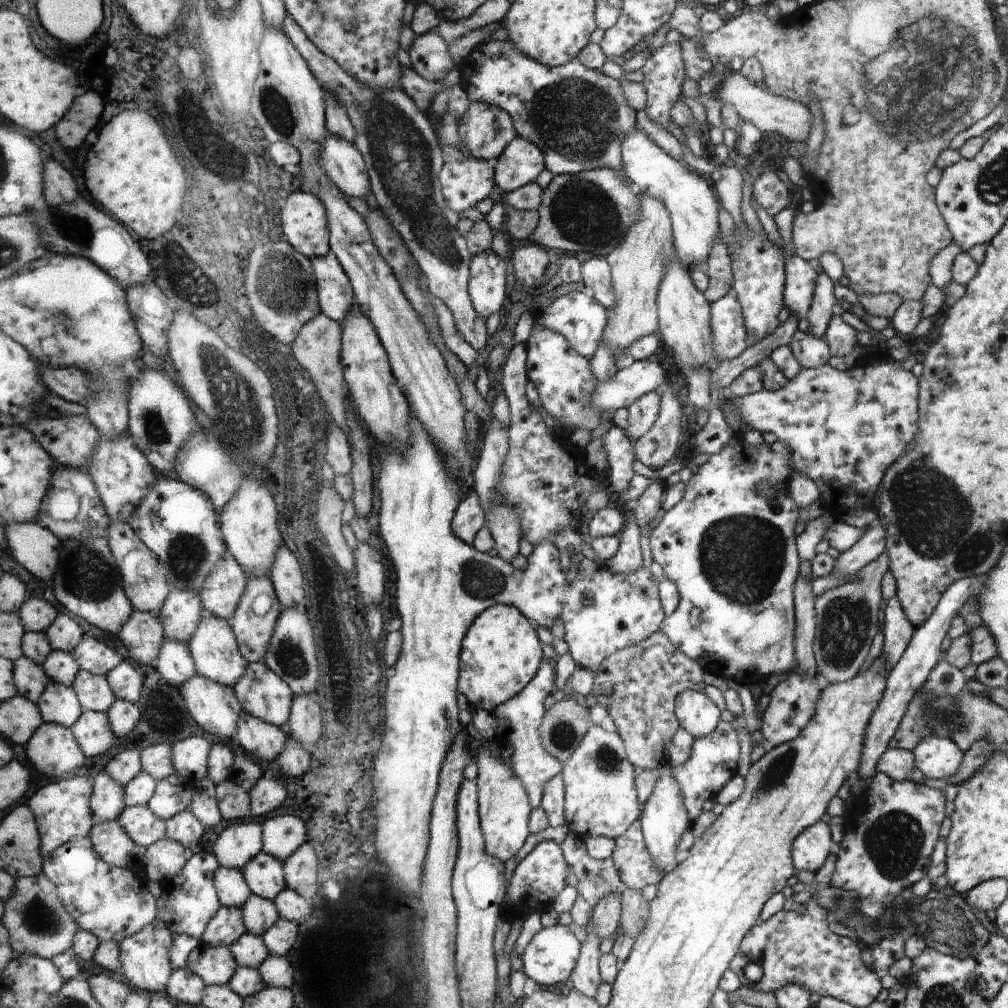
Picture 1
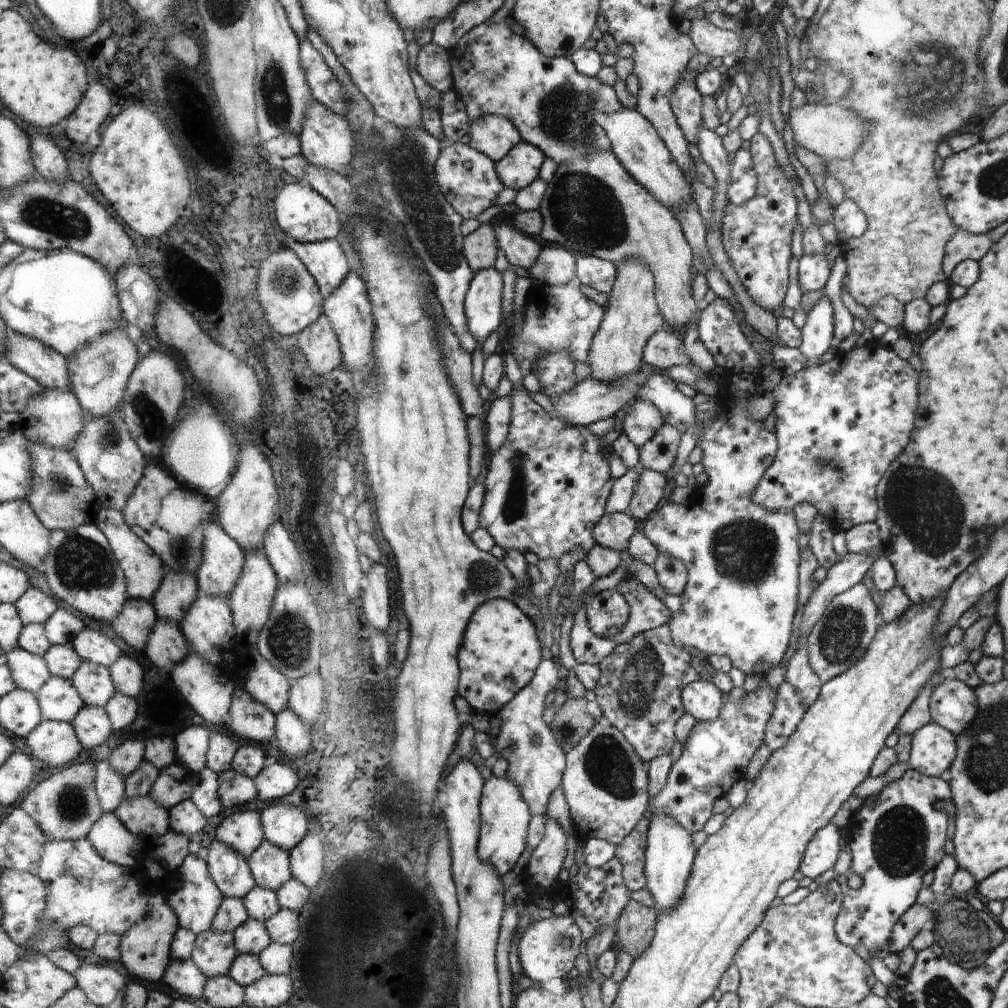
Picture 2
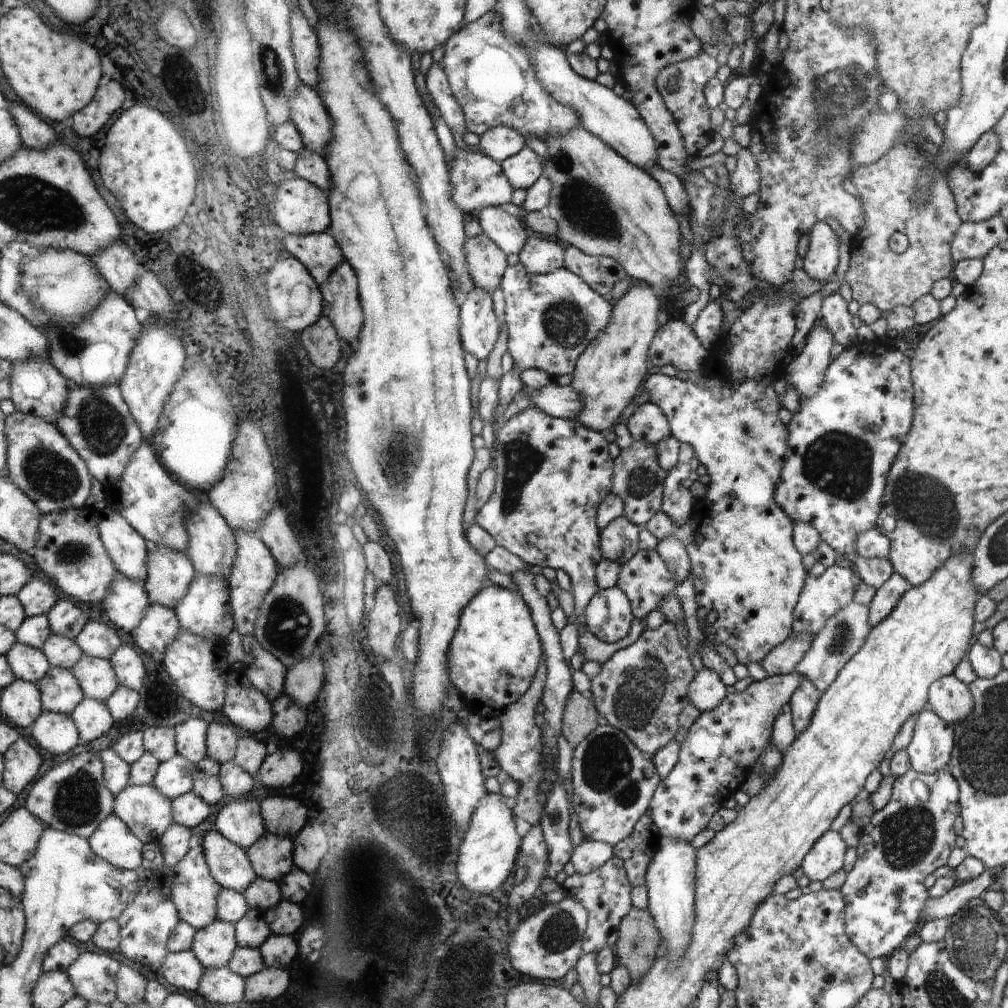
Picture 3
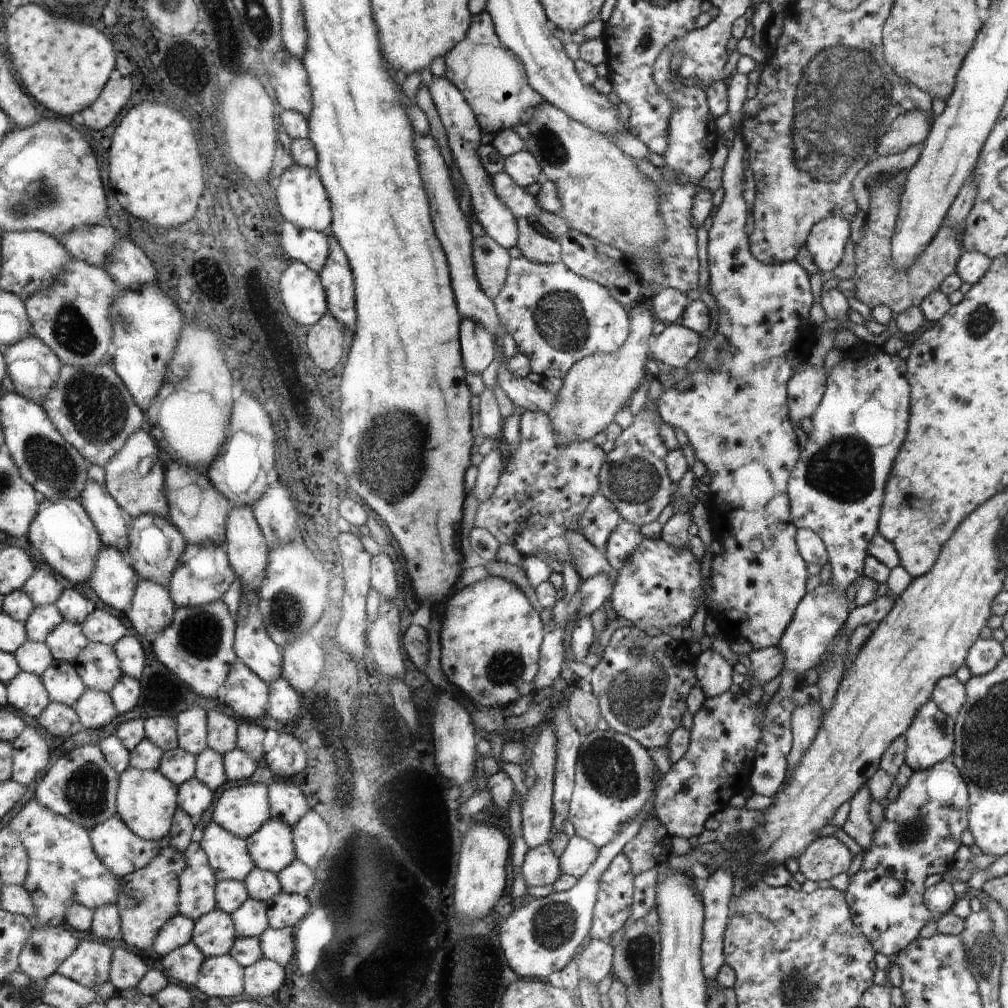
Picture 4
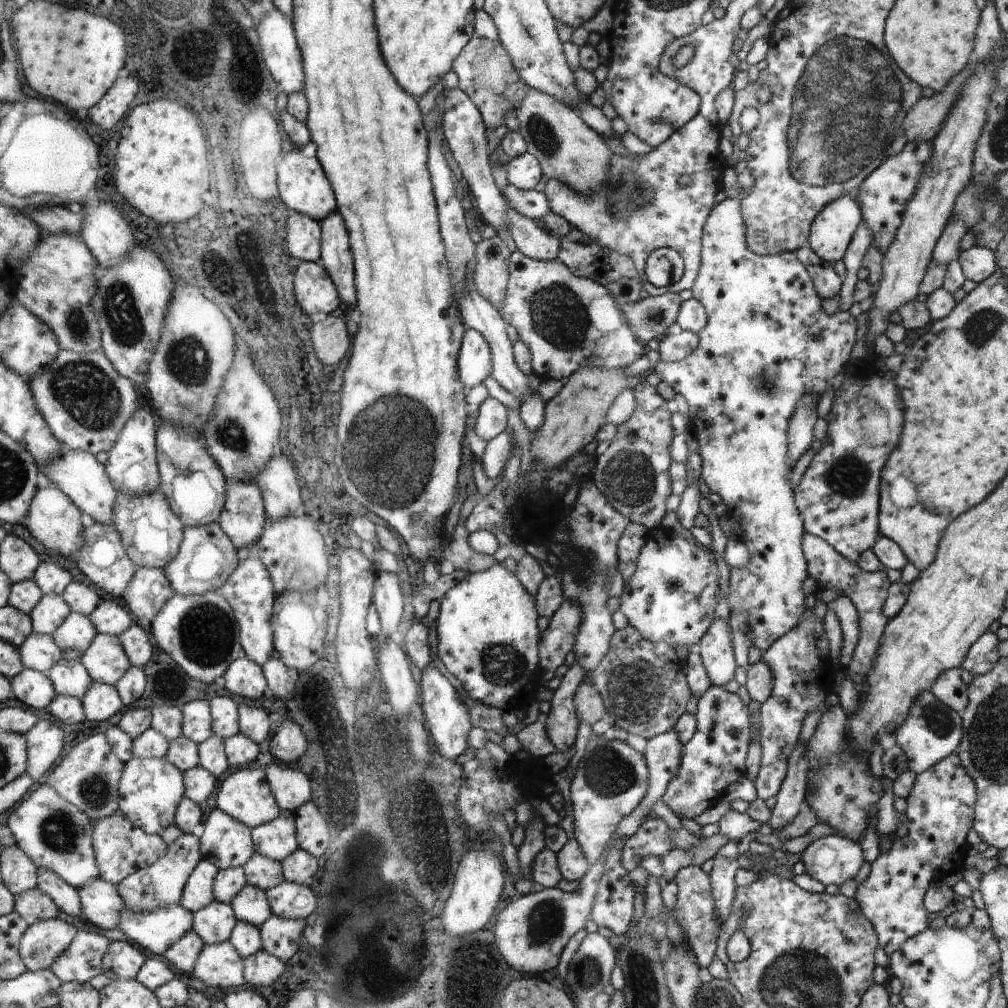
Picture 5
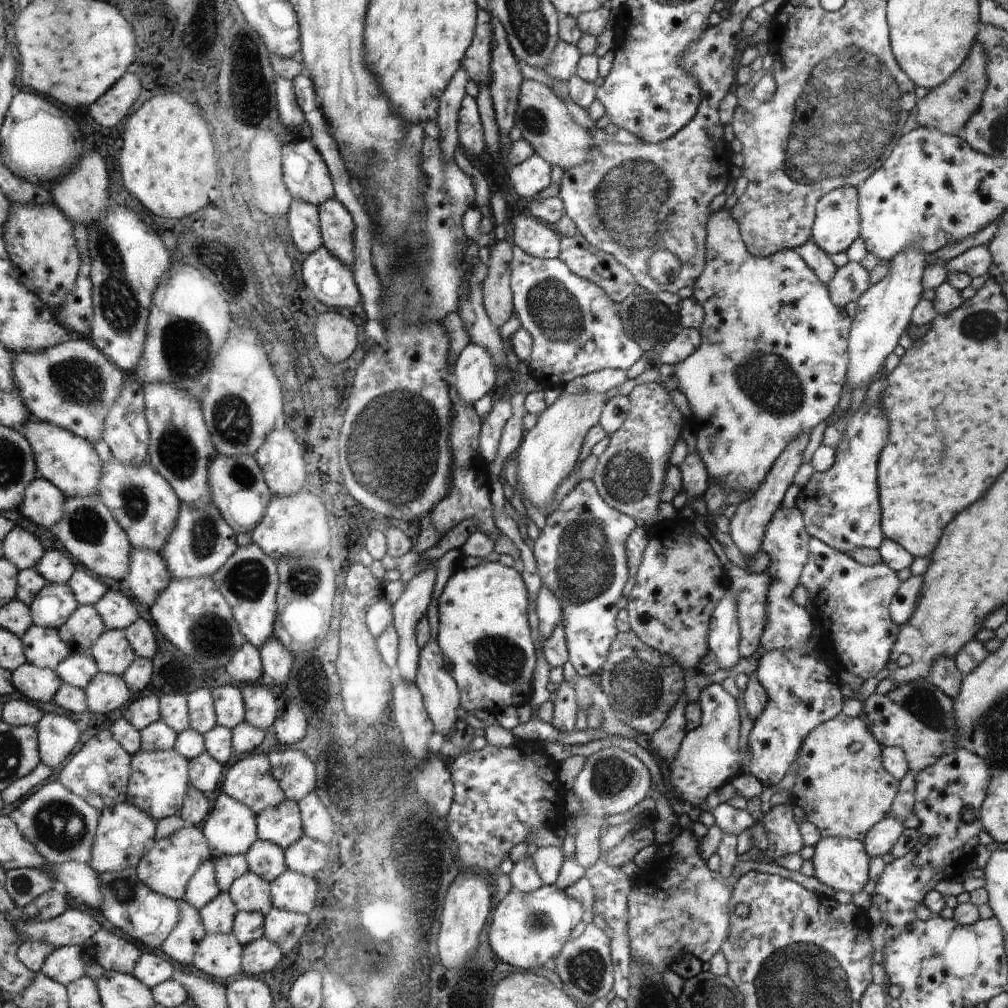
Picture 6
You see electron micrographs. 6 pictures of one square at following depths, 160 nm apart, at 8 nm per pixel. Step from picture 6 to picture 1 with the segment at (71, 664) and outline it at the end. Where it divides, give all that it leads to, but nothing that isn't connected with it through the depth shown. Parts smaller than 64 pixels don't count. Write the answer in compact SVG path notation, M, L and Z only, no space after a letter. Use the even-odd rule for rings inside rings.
M50 680L40 698L39 708L44 722L72 728L83 715L78 694L72 687L63 686Z

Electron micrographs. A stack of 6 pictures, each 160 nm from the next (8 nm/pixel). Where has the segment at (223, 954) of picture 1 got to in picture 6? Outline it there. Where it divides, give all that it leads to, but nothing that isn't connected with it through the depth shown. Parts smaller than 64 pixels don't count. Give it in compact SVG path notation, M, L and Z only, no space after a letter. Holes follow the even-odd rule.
M220 891L216 898L213 898L199 910L199 915L207 929L206 934L232 933L233 920L237 911L228 892Z

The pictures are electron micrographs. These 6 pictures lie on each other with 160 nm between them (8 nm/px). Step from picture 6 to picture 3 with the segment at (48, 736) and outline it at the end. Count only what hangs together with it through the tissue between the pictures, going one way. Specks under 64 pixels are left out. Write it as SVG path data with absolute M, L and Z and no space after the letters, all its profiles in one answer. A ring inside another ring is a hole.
M27 734L5 756L8 762L4 785L18 795L22 794L38 776L44 764L40 747Z

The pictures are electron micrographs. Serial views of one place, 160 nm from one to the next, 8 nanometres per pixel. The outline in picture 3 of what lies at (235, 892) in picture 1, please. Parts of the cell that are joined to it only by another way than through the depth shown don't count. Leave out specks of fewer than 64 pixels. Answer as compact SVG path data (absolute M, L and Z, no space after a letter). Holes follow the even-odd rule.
M215 829L201 840L210 875L221 888L244 893L257 878L247 850Z

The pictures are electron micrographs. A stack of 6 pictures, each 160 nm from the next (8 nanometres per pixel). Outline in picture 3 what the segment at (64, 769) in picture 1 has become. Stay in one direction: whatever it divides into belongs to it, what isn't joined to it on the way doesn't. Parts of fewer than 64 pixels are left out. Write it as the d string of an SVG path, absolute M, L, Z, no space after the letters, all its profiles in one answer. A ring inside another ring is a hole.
M45 711L32 730L36 745L51 756L66 754L80 742L71 714Z

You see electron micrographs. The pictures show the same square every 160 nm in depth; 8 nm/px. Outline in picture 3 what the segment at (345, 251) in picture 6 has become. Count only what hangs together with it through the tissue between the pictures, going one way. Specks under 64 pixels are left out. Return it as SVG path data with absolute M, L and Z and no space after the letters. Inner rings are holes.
M342 260L342 264L322 282L323 315L335 326L336 333L353 351L359 346L364 317L360 304L358 274Z

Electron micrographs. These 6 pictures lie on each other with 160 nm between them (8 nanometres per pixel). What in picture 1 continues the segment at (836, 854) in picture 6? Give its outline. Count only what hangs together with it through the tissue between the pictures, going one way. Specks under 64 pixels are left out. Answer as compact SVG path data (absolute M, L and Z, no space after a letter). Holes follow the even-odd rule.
M822 820L800 832L792 847L792 861L796 870L815 873L820 870L830 854L832 842L831 830Z

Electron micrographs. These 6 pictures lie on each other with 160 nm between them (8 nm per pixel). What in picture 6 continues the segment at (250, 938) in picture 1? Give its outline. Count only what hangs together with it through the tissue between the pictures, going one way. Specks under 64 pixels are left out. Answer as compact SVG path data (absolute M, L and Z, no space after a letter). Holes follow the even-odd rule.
M251 870L231 884L228 894L238 911L259 912L265 915L274 906L270 883Z

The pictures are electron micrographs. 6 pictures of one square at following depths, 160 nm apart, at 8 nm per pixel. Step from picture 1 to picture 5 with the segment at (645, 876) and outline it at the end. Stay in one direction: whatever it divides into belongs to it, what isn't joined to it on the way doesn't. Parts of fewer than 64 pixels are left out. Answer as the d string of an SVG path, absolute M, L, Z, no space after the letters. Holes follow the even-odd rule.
M658 816L646 818L634 836L627 838L621 847L622 866L630 872L648 856L662 858L673 850L669 828Z

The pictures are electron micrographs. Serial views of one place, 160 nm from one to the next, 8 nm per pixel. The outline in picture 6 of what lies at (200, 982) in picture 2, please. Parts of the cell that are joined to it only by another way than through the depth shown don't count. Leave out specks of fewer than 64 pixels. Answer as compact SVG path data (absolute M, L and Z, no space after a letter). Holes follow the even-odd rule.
M184 900L177 903L181 908L178 922L160 949L174 964L192 964L195 952L205 938L207 929L196 908Z

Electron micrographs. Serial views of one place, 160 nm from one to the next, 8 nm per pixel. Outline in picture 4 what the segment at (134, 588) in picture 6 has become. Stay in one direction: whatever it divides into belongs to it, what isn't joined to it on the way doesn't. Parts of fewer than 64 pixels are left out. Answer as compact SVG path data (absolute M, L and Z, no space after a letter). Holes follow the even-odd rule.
M140 578L126 616L138 635L152 640L171 624L175 609L168 588Z

